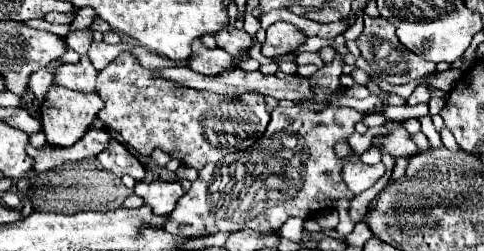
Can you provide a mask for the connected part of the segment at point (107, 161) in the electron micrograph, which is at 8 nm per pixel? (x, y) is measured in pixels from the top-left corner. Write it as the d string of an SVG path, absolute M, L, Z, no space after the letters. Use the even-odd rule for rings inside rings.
M111 138L107 148L103 152L97 154L97 160L101 162L101 166L109 172L113 172L115 176L123 176L129 174L135 180L143 180L145 178L145 168L143 164L137 160L135 154L131 154L119 140Z

